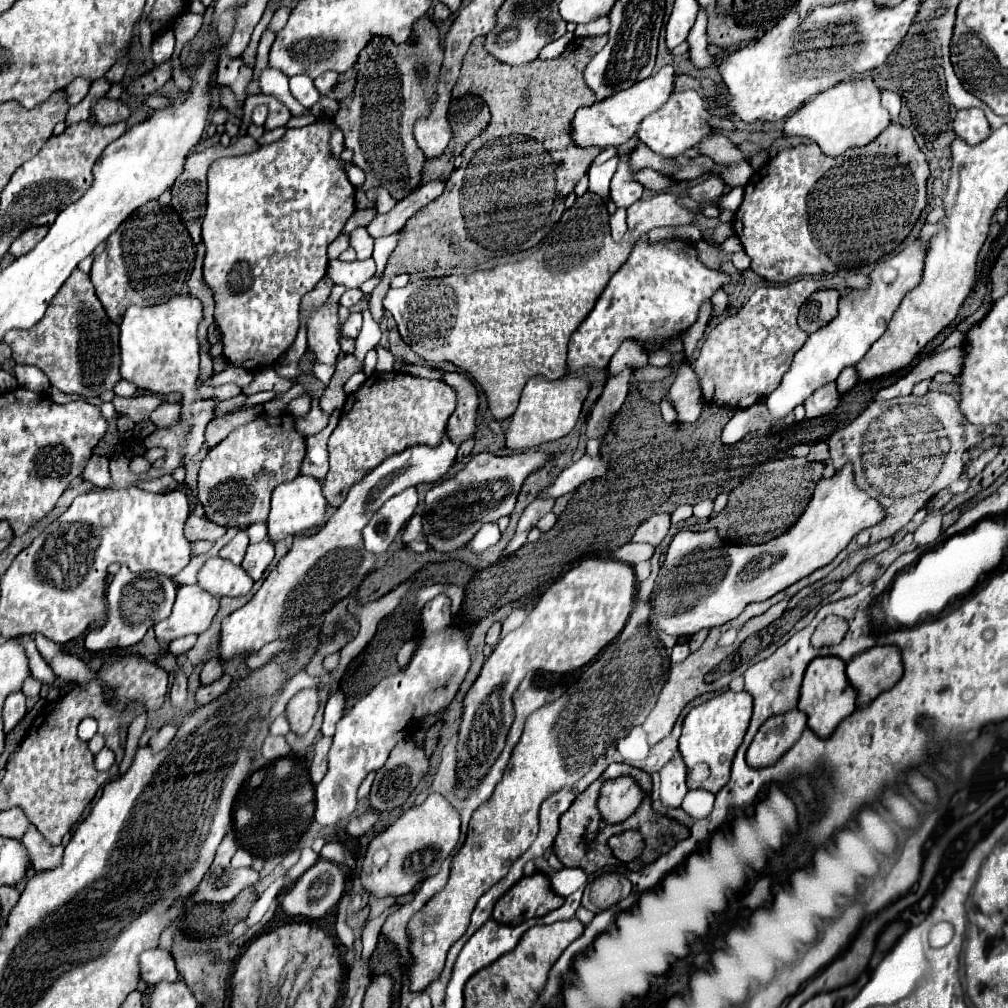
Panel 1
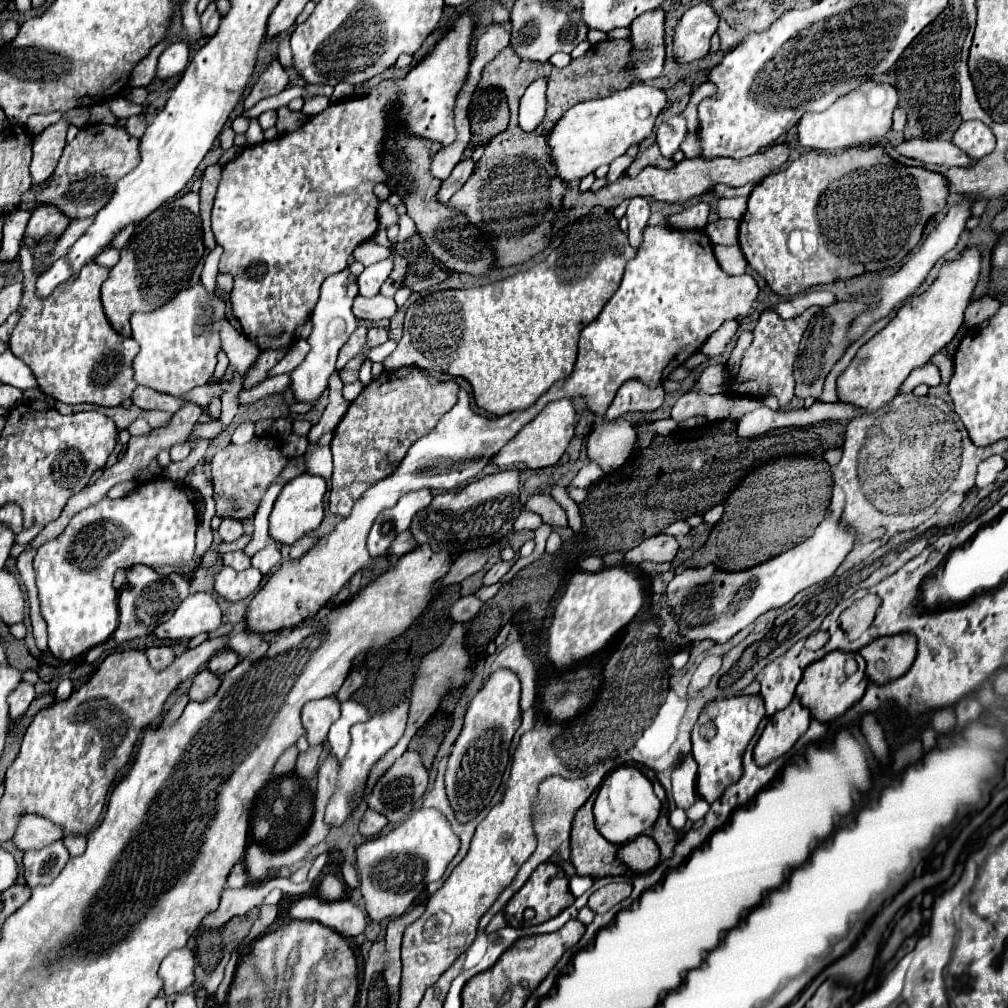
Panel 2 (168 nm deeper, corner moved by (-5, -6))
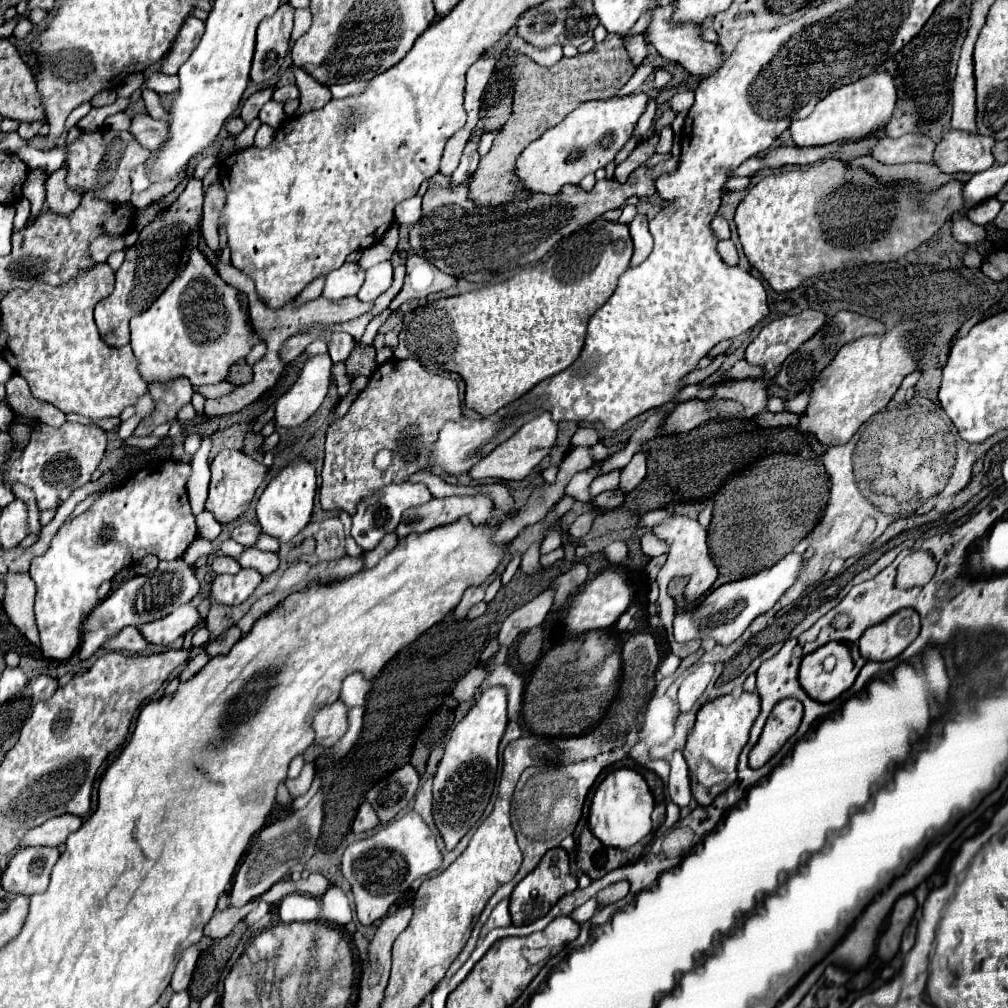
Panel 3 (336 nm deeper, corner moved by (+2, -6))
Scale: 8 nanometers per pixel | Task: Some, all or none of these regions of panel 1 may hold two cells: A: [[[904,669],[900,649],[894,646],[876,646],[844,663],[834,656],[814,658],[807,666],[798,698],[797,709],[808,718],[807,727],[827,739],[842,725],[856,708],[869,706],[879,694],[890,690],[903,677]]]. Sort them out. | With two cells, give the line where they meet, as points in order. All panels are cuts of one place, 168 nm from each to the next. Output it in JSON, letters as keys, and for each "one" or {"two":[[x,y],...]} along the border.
{"A":{"two":[[846,663],[844,673],[854,690],[856,707]]}}

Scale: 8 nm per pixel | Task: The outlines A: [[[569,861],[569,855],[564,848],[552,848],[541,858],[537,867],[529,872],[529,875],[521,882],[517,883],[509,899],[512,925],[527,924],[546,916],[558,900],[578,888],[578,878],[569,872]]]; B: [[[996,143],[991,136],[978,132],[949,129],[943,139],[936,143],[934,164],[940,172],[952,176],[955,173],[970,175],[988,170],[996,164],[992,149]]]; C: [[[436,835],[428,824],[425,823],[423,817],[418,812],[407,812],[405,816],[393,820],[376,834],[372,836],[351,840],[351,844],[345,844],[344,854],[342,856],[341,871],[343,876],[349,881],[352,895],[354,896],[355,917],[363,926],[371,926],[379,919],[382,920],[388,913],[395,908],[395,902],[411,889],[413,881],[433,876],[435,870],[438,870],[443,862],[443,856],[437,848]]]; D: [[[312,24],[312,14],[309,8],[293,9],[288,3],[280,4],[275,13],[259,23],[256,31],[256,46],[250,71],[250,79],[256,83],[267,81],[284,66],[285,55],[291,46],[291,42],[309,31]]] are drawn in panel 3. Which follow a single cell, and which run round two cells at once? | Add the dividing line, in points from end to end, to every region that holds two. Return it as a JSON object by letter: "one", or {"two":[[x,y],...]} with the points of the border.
{"A":"one","B":"one","C":"one","D":{"two":[[295,9],[293,12],[293,24],[289,34],[291,41]]}}

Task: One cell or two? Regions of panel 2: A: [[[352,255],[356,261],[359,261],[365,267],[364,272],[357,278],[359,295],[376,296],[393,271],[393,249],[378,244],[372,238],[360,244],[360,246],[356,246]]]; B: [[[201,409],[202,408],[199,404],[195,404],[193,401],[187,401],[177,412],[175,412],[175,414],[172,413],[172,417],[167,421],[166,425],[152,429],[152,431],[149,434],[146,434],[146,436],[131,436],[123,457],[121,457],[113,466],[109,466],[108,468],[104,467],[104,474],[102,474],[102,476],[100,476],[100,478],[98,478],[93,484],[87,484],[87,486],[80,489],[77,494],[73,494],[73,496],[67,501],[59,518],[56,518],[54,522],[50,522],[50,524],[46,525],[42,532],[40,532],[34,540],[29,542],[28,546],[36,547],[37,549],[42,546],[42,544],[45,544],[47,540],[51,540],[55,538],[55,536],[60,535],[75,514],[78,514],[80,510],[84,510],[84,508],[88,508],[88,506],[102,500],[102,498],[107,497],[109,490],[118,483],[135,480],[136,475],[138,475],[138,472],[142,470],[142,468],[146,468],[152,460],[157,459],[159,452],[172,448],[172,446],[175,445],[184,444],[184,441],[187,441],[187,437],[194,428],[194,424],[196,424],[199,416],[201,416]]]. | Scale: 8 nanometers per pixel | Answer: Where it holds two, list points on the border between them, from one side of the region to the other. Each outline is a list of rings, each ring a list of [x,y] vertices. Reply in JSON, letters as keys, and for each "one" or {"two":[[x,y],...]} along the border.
{"A":{"two":[[392,252],[383,259],[365,267]]},"B":"one"}

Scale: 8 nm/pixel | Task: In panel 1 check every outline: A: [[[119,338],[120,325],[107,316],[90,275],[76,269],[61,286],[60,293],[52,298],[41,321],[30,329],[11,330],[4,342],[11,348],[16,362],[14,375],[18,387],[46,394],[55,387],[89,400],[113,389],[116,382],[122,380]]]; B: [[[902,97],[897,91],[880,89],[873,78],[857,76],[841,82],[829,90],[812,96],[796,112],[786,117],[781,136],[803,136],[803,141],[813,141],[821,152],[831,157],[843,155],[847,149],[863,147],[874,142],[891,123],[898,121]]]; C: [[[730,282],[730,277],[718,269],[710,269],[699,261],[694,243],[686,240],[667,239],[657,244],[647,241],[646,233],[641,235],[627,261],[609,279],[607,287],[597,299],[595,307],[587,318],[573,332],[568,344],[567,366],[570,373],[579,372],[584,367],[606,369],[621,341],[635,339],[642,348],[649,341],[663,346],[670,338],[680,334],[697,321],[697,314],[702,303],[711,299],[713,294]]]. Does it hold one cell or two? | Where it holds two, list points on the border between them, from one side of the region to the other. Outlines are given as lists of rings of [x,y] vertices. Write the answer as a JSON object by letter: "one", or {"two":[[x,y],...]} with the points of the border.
{"A":{"two":[[16,364],[36,365],[44,373],[51,387]]},"B":{"two":[[880,89],[881,104],[888,112],[892,122]]},"C":"one"}

